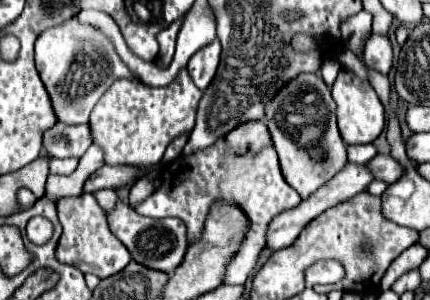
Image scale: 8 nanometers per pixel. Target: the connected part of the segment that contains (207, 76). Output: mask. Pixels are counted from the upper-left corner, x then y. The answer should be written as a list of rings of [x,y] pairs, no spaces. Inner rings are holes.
[[[215,39],[213,43],[209,43],[207,47],[201,47],[187,65],[187,71],[193,79],[193,83],[203,91],[211,79],[215,77],[217,65],[219,65],[219,55],[221,55],[221,43],[219,39]]]

